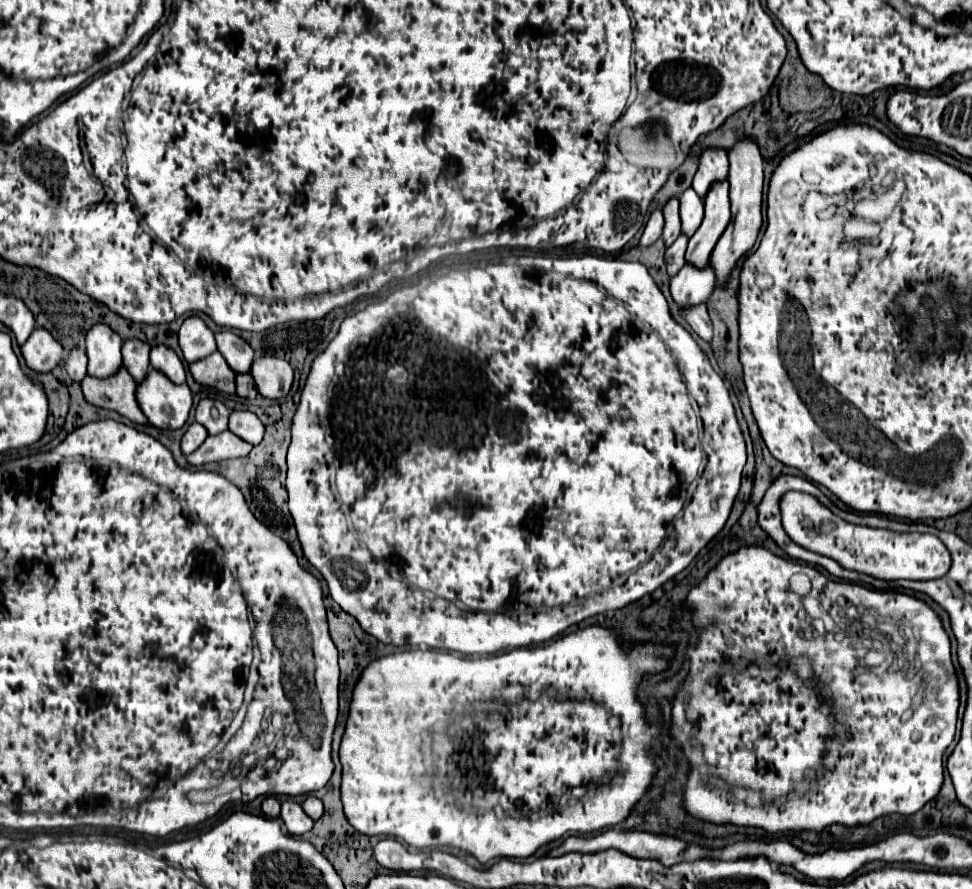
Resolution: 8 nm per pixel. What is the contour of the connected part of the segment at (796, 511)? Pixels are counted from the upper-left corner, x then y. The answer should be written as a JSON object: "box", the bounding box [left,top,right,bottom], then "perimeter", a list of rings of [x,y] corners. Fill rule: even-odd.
{"box":[780,492,950,580],"perimeter":[[[786,492],[780,502],[782,524],[788,536],[816,554],[836,560],[842,568],[870,574],[880,580],[934,580],[948,572],[950,552],[934,534],[888,532],[886,528],[858,526],[834,516],[810,494]]]}

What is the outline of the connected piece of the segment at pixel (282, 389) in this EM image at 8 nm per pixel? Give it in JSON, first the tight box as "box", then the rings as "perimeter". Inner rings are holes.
{"box":[250,356,294,402],"perimeter":[[[274,356],[256,358],[250,374],[258,388],[258,394],[274,402],[280,402],[288,396],[292,386],[292,376],[294,376],[292,366],[286,360]]]}

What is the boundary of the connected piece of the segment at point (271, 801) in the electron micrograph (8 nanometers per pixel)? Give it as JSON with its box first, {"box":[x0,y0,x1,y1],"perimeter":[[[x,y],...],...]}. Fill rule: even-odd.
{"box":[262,796,280,818],"perimeter":[[[274,796],[264,798],[264,802],[262,802],[262,812],[264,812],[266,816],[270,816],[270,818],[278,818],[278,816],[280,816],[280,802],[278,802],[278,798],[274,798]]]}

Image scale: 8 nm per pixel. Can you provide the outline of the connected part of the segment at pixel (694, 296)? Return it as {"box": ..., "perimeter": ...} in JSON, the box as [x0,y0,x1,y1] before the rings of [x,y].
{"box":[670,264,714,310],"perimeter":[[[686,264],[678,276],[670,280],[670,292],[680,310],[706,304],[708,296],[712,296],[714,288],[714,270],[708,266],[704,270]]]}

